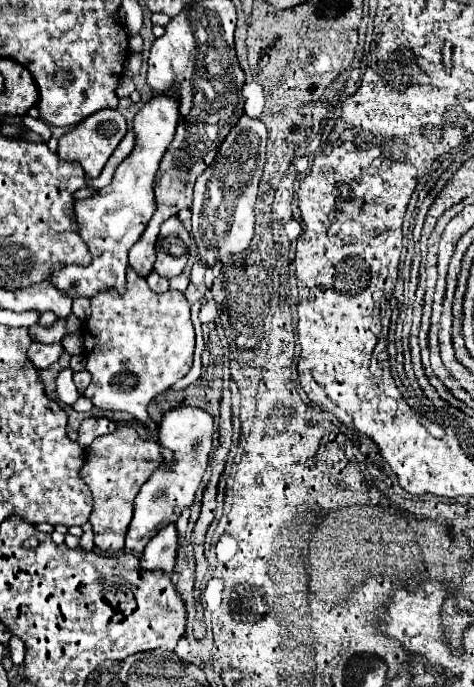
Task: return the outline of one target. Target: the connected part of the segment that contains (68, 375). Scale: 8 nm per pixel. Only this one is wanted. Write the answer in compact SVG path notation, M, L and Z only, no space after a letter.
M63 369L57 377L57 393L59 399L63 399L65 403L75 403L79 399L77 387L73 383L73 371L71 369Z

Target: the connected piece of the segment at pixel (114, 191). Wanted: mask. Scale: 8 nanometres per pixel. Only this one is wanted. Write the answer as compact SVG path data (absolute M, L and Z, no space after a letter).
M173 83L169 91L155 93L135 115L133 133L135 133L135 147L129 157L117 167L113 181L103 187L95 197L79 199L75 203L75 215L79 225L79 235L87 243L93 261L89 267L65 267L53 273L51 283L71 297L85 295L93 297L101 289L125 289L125 269L127 269L127 253L131 245L141 237L145 225L149 223L155 211L155 197L153 197L153 179L157 173L157 165L173 141L173 133L179 121L179 85Z

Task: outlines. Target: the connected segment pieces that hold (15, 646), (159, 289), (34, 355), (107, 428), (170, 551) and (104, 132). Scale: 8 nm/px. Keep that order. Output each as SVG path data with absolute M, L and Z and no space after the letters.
M11 637L11 641L9 641L7 647L9 647L9 653L11 653L13 663L17 667L21 667L23 665L23 657L25 657L25 645L23 645L23 641L19 637Z
M151 271L151 273L147 275L147 283L149 283L149 287L151 287L155 293L165 293L165 291L169 289L169 281L163 279L161 275L157 275L155 271Z
M33 341L29 347L29 359L37 365L37 369L47 369L53 365L63 353L61 343L37 343Z
M87 417L87 419L83 419L83 423L81 423L79 431L77 431L79 433L77 443L81 447L89 447L89 443L93 443L95 437L111 433L113 429L115 429L115 423L105 419L105 417Z
M175 523L163 527L145 547L143 555L141 555L141 567L155 571L167 571L171 573L175 567L175 553L177 553L177 529Z
M101 109L93 115L89 115L87 119L83 119L81 123L77 123L73 129L69 129L61 139L59 139L59 157L65 161L77 161L81 163L81 167L85 169L85 173L89 177L97 177L103 169L103 165L107 163L107 159L111 157L111 153L115 151L115 147L121 143L121 139L127 133L127 123L125 117L117 111L117 109Z

